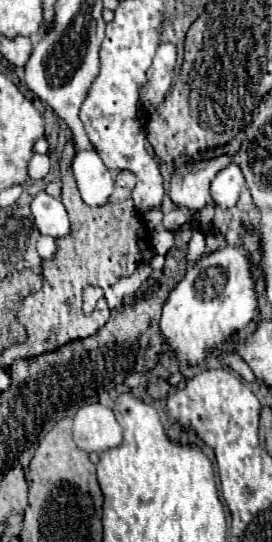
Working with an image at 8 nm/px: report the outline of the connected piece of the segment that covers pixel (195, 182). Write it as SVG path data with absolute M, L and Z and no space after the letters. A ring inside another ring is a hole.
M221 155L209 161L187 163L183 171L175 169L169 181L169 197L177 207L187 207L191 211L203 209L211 203L209 185L213 177L233 161L233 155Z

